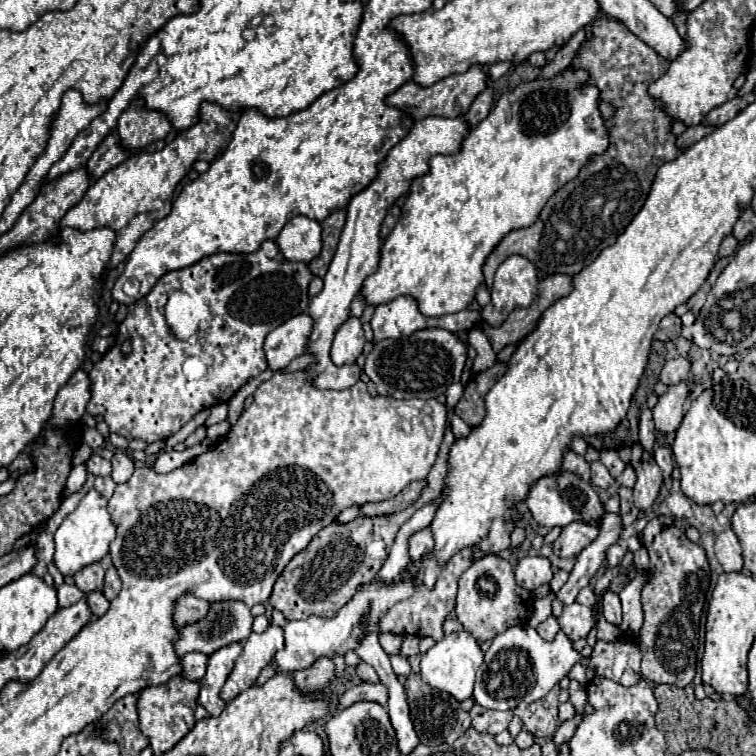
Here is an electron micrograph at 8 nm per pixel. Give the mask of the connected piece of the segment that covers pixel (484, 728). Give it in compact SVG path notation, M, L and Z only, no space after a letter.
M477 703L473 705L471 713L471 727L479 733L489 733L489 735L497 735L501 731L507 729L513 713L511 711L495 711L495 709L485 709L479 707Z

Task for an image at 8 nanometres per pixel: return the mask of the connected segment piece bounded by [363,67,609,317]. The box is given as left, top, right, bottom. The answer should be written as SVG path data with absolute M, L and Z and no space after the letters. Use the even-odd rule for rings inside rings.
M567 67L567 69L559 71L557 75L553 75L551 79L533 79L533 81L527 81L527 83L519 83L513 91L503 93L499 97L499 101L495 103L495 107L491 109L491 113L487 115L487 119L483 119L477 127L473 127L467 133L467 137L461 141L461 147L455 155L433 155L429 159L429 173L421 175L421 177L415 177L411 181L407 199L405 199L403 209L401 209L401 219L397 221L395 229L389 233L389 237L381 245L379 267L363 283L365 301L373 303L373 305L379 305L379 303L387 303L387 301L391 301L399 295L411 295L419 301L419 311L425 317L451 315L451 313L457 313L457 311L465 309L475 299L475 289L483 283L481 265L483 265L485 257L499 245L499 241L505 237L505 233L509 233L511 229L521 229L521 227L529 227L531 223L535 223L535 219L539 217L539 211L543 209L543 203L547 203L547 199L559 187L563 187L563 183L575 179L575 175L583 169L583 163L589 163L595 155L603 155L603 151L607 151L607 147L609 147L609 135L607 135L605 119L599 113L599 89L589 83L589 71Z

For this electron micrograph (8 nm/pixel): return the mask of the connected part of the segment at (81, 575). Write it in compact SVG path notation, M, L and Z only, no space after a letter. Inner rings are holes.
M91 563L87 567L83 567L81 571L77 571L73 575L75 585L87 593L87 591L101 591L103 587L103 577L105 577L105 569L101 563Z

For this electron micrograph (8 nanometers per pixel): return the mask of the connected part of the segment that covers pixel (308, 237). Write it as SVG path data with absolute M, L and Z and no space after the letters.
M297 215L287 221L275 243L289 261L309 263L319 255L323 245L321 225L315 219Z

